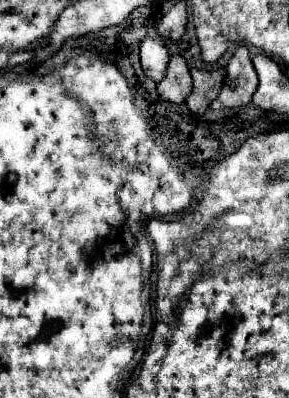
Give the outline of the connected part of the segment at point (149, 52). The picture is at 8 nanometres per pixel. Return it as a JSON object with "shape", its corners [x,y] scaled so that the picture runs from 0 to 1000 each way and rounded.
{"shape":[[[502,98],[488,108],[488,163],[509,193],[550,209],[578,183],[578,158],[585,128],[550,98]]]}

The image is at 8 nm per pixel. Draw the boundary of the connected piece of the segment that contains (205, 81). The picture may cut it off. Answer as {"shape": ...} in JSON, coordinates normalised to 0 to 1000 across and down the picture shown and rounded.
{"shape":[[[661,173],[661,193],[668,193],[668,234],[647,249],[647,269],[675,289],[702,289],[723,274],[723,264],[751,249],[751,234],[772,214],[765,204],[772,193],[702,173]]]}

